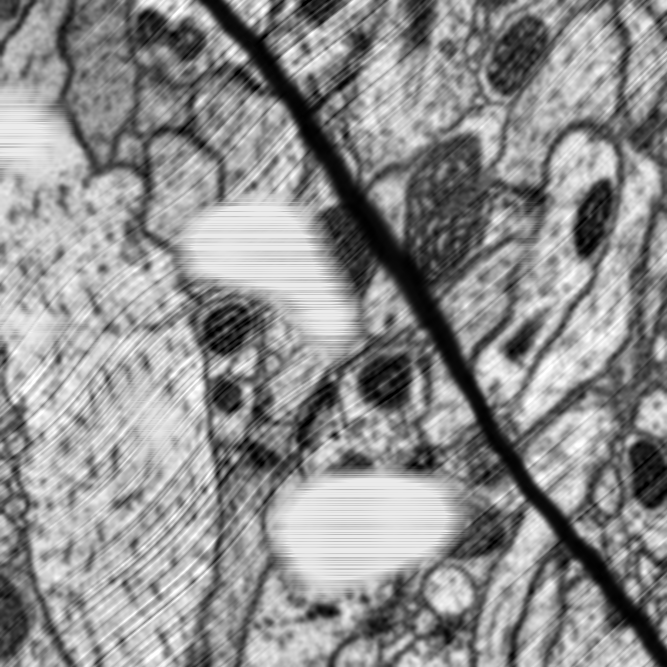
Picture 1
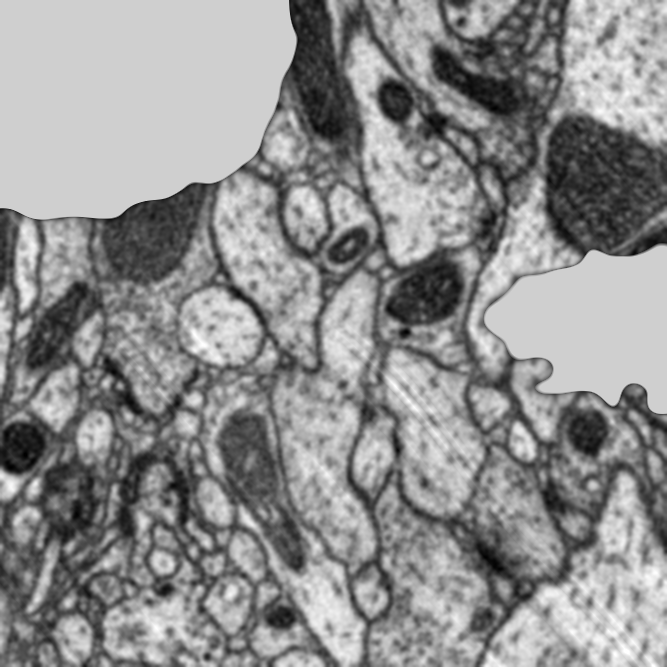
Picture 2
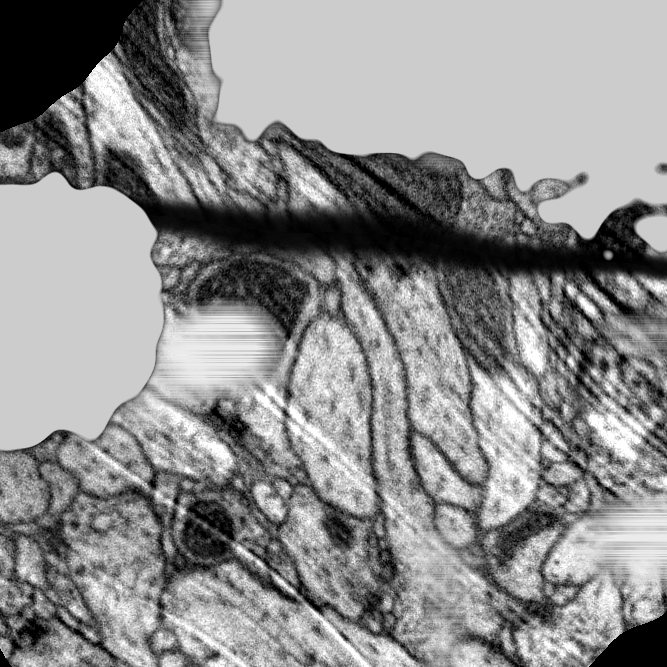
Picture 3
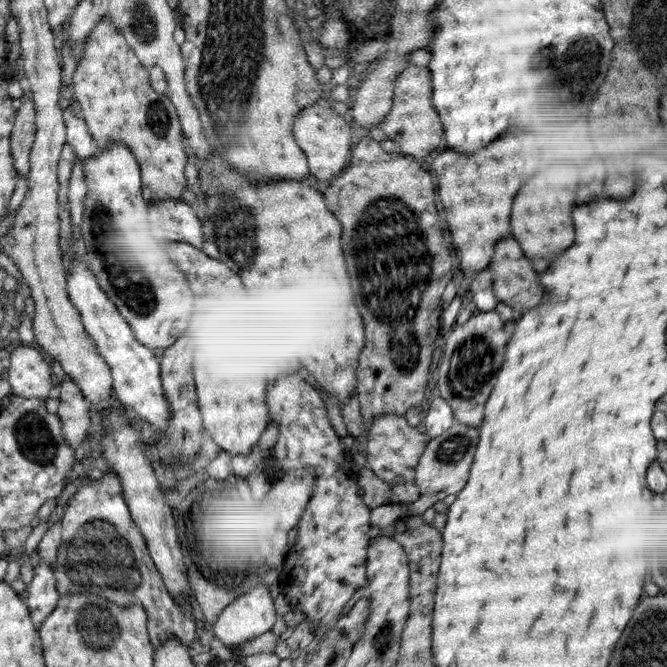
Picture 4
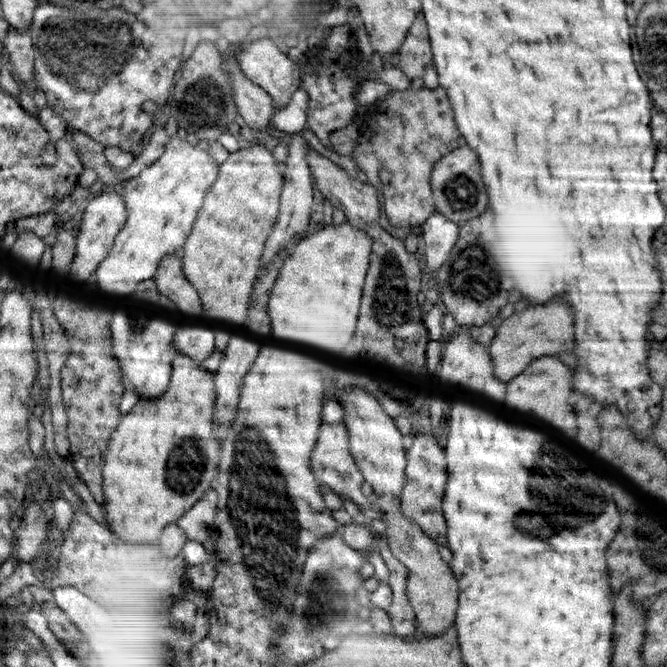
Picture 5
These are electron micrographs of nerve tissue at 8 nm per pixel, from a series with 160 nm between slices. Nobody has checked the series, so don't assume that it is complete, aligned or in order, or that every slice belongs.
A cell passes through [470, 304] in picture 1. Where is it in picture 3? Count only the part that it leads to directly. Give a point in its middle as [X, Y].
[410, 295]

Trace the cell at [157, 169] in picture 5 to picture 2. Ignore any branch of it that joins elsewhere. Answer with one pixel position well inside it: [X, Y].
[238, 437]

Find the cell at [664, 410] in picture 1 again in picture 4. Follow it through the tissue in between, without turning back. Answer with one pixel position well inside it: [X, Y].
[29, 376]

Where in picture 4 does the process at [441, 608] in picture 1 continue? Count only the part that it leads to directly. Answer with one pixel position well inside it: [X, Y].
[255, 614]

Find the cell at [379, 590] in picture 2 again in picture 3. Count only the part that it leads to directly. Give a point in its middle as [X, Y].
[455, 524]

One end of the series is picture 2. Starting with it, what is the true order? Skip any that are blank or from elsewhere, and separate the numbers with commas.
2, 3, 5, 4, 1

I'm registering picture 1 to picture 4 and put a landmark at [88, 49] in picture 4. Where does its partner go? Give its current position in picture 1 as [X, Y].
[588, 66]

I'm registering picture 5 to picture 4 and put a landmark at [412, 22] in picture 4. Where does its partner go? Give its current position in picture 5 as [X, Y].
[417, 577]

